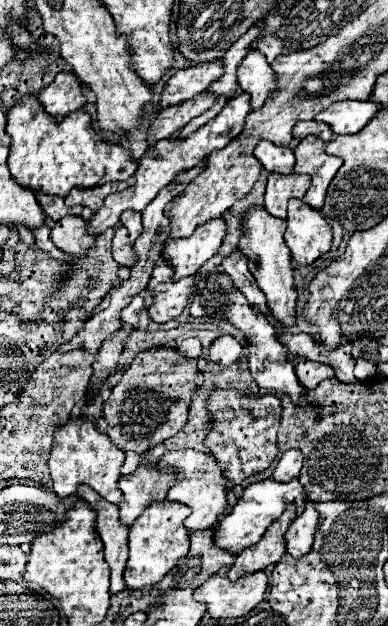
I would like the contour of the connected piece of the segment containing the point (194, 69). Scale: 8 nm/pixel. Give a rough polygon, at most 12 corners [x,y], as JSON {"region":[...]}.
{"region":[[221,58],[177,70],[161,94],[173,106],[223,76]]}

